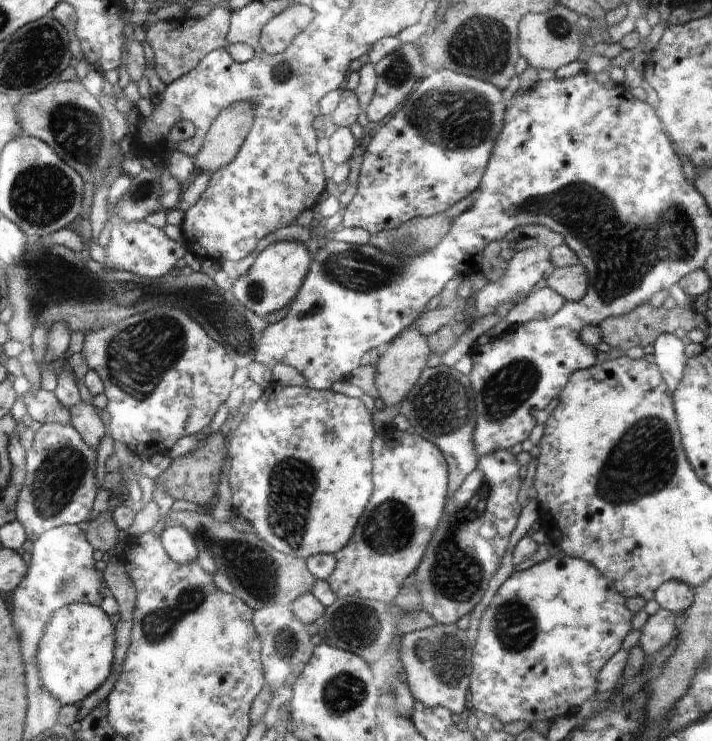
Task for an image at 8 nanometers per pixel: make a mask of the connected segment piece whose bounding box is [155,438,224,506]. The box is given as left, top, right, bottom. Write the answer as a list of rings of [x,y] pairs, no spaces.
[[[212,438],[206,440],[196,452],[184,455],[180,458],[172,458],[171,465],[159,477],[155,476],[155,482],[164,481],[167,486],[168,493],[175,500],[182,499],[202,506],[214,500],[216,496],[216,488],[218,488],[218,474],[222,468],[222,458],[224,458],[224,446],[222,446],[222,438]]]

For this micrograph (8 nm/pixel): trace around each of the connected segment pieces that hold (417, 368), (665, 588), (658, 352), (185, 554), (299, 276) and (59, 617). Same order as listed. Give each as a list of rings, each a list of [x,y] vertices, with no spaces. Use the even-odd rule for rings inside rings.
[[[412,323],[410,329],[405,330],[395,341],[386,346],[375,366],[375,383],[379,397],[386,406],[393,406],[402,402],[414,388],[416,382],[428,366],[432,366],[432,348],[428,346],[428,335],[422,334],[418,326]]]
[[[671,580],[659,586],[654,599],[660,608],[681,616],[694,602],[694,588],[689,584]]]
[[[664,333],[654,341],[654,360],[661,370],[663,381],[668,387],[669,393],[673,393],[683,380],[686,372],[687,358],[684,355],[684,343],[682,339]]]
[[[182,525],[164,528],[161,539],[168,556],[178,564],[186,564],[196,559],[199,554],[193,534],[190,534]]]
[[[295,241],[268,242],[263,251],[255,258],[251,269],[234,281],[231,293],[249,311],[258,316],[266,316],[272,312],[278,312],[286,304],[290,304],[302,290],[306,280],[308,266],[311,266],[310,254],[304,248],[304,244],[296,244]]]
[[[74,603],[59,608],[40,645],[39,665],[48,690],[64,705],[79,705],[115,672],[116,624],[102,607]]]

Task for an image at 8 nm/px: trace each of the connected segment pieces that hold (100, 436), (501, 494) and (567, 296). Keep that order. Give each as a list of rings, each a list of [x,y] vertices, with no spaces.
[[[92,402],[80,403],[80,406],[73,408],[72,414],[74,415],[73,426],[76,427],[84,437],[84,440],[92,448],[100,448],[106,432],[109,428],[106,428],[104,420],[102,420],[101,413]]]
[[[498,449],[479,459],[477,468],[459,486],[459,490],[448,496],[448,518],[444,518],[444,526],[440,526],[440,534],[436,534],[436,542],[432,542],[428,558],[424,558],[424,566],[416,570],[422,608],[428,610],[438,623],[455,624],[482,600],[490,579],[507,553],[510,535],[520,516],[518,490],[522,484],[516,458],[508,450]]]
[[[578,264],[569,267],[555,267],[554,272],[546,276],[546,284],[566,301],[580,301],[587,294],[587,269]]]

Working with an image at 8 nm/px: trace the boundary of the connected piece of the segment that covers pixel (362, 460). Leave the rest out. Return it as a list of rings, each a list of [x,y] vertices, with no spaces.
[[[272,382],[264,390],[264,394],[250,406],[246,418],[242,424],[234,430],[234,436],[230,439],[229,452],[229,485],[232,493],[232,512],[234,515],[243,516],[253,527],[256,534],[263,538],[271,547],[277,551],[294,555],[296,558],[307,559],[320,553],[338,553],[343,549],[352,534],[366,504],[373,493],[372,469],[373,454],[372,441],[380,434],[376,434],[376,418],[372,418],[372,410],[368,409],[368,402],[361,401],[361,398],[349,397],[348,394],[337,393],[333,390],[316,390],[310,387],[286,386]]]

